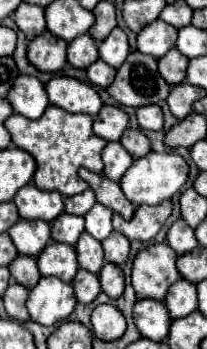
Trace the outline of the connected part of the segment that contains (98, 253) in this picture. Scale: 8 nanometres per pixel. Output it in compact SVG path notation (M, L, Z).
M87 231L79 237L77 245L77 257L79 257L79 265L87 271L93 271L93 273L99 273L101 267L103 267L103 247L101 247L101 241L93 239Z

